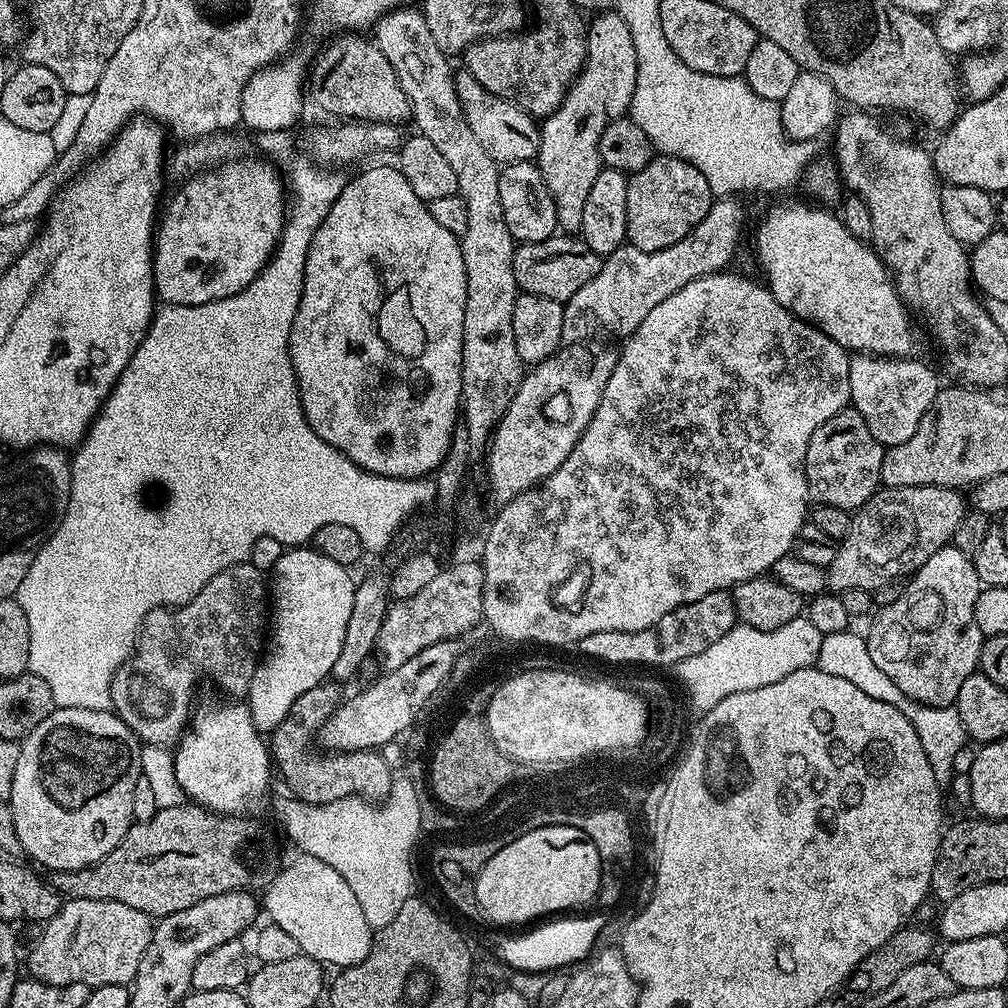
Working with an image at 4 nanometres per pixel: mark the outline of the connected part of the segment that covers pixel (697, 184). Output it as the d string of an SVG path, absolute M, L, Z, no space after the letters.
M657 155L642 170L628 176L628 189L626 190L627 243L633 244L638 250L647 252L674 246L674 242L686 238L686 234L690 234L690 230L694 230L694 226L698 226L698 222L702 222L702 218L706 218L713 199L706 178L702 178L702 174L698 174L698 170L694 170L694 166L690 166L690 162L680 160L676 156Z

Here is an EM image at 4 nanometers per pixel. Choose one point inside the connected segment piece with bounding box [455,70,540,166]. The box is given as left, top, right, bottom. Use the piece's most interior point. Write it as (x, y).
(509, 134)

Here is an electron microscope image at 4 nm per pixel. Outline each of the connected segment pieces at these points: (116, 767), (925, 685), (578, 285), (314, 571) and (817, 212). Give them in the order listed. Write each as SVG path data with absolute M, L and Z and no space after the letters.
M56 708L45 720L38 722L20 744L14 786L6 801L12 809L14 830L23 855L28 855L29 861L37 860L49 873L82 870L106 858L134 823L130 798L134 798L134 782L138 782L142 774L141 747L141 741L112 710Z
M945 546L905 583L898 602L883 605L875 613L876 621L866 632L870 658L904 696L928 707L955 705L962 682L980 667L985 635L974 622L974 606L981 590L972 558Z
M554 234L542 242L520 244L514 254L512 269L514 270L517 289L521 293L529 292L542 298L566 302L574 294L578 294L578 290L582 290L582 286L586 286L586 282L590 282L590 278L594 278L594 274L600 272L601 263L601 257L596 256L594 250L590 250L590 246L586 246L583 240L577 238L575 235Z
M311 546L289 547L273 566L270 573L270 635L266 640L266 651L250 678L246 697L248 712L261 733L271 733L273 728L284 721L290 706L294 706L294 702L306 694L306 690L314 690L314 686L325 683L331 677L332 667L342 650L342 641L346 638L350 609L354 606L357 581L352 580L352 574L349 569L334 562L334 558L326 558L326 554L317 552Z
M784 200L781 204L776 204L768 212L768 217L761 222L756 228L756 256L760 259L760 264L764 267L764 276L768 279L766 284L767 291L774 294L776 301L797 316L803 323L815 324L819 331L823 332L827 339L831 340L833 345L839 346L841 349L856 348L857 353L867 354L869 356L899 356L908 358L913 355L912 352L916 348L916 328L912 325L914 319L913 313L901 296L896 292L896 283L892 280L892 273L889 272L886 265L880 260L880 256L876 253L876 249L869 246L865 241L859 240L844 225L844 221L834 211L827 212L827 207L816 206L820 208L811 208L808 204L799 204L796 200Z

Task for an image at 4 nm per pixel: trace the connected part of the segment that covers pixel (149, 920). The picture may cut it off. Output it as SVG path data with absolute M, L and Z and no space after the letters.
M64 900L60 912L43 925L44 933L36 949L26 956L27 975L50 986L87 984L93 989L104 984L131 985L138 974L138 962L142 962L142 954L150 946L153 927L153 917L126 906L126 902Z

